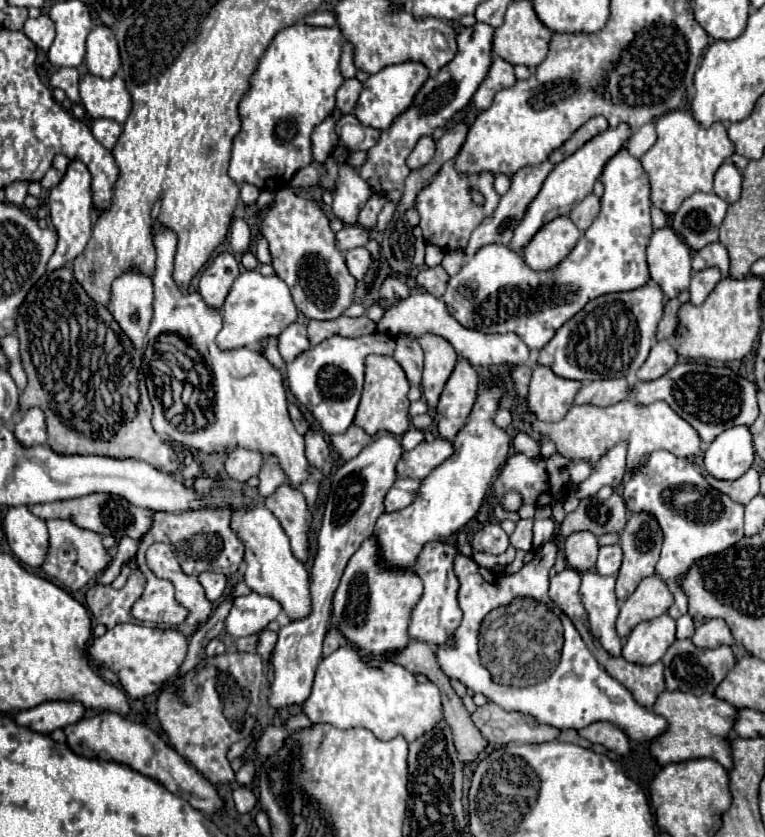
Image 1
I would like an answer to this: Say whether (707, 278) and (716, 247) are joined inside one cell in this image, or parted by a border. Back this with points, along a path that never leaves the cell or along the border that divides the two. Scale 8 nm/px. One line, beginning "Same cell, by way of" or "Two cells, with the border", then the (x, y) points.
Two cells, with the border (693, 272), (698, 272), (702, 269), (707, 269), (708, 267), (717, 267), (718, 269), (720, 269), (721, 276), (723, 278)

